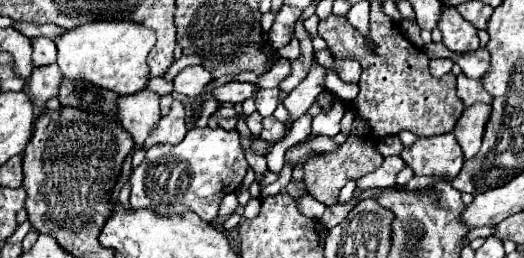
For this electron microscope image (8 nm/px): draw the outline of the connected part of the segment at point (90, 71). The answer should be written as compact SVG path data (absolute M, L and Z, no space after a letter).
M100 20L76 26L56 40L58 66L62 76L70 80L86 80L100 88L108 88L120 96L140 92L148 82L146 56L156 44L154 30L132 20Z

